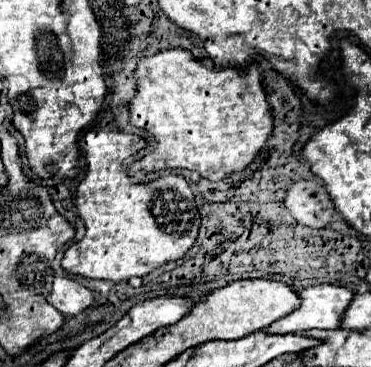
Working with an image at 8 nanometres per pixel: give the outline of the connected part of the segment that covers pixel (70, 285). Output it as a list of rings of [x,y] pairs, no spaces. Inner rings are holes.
[[[54,276],[52,290],[46,298],[54,308],[62,312],[62,316],[74,316],[80,314],[84,308],[94,304],[92,292],[82,286],[78,280],[68,276]]]

